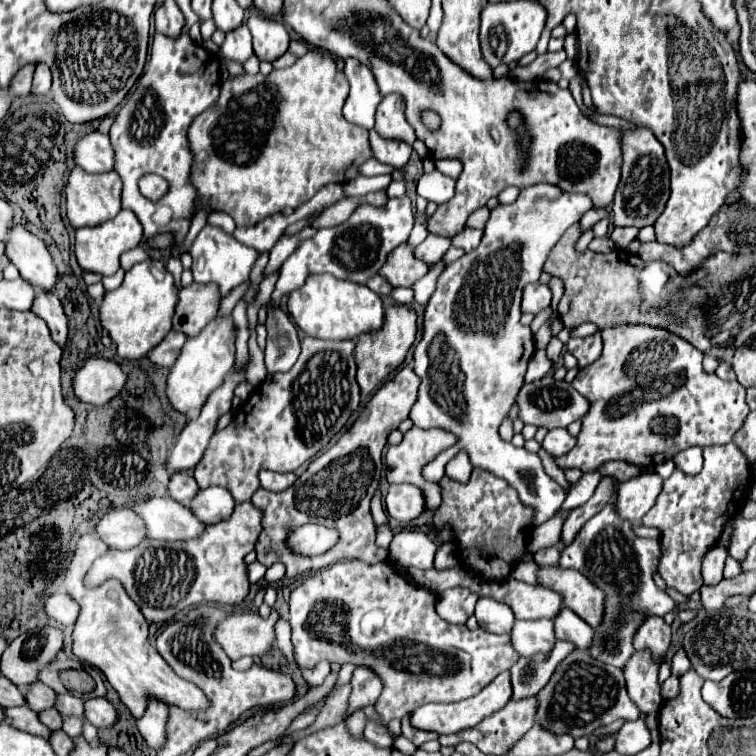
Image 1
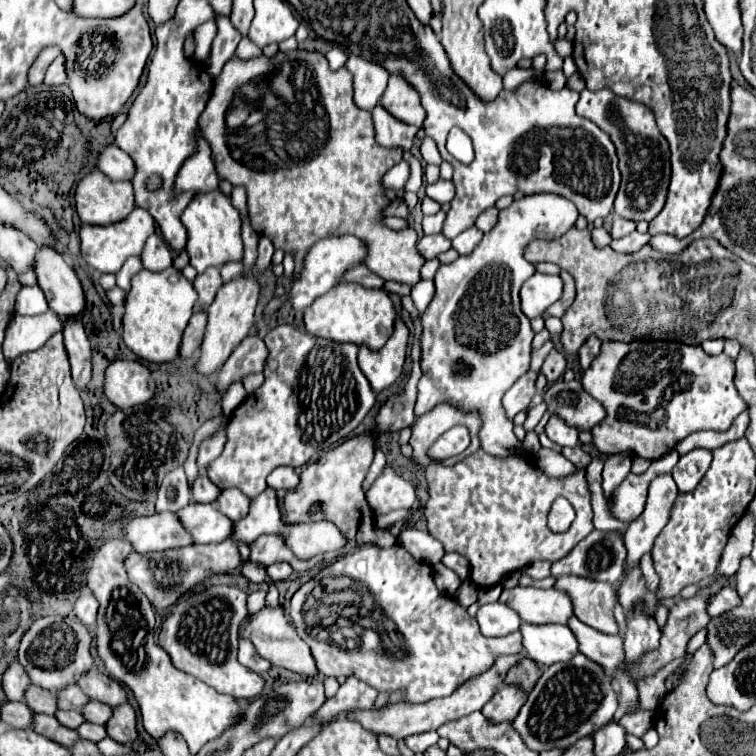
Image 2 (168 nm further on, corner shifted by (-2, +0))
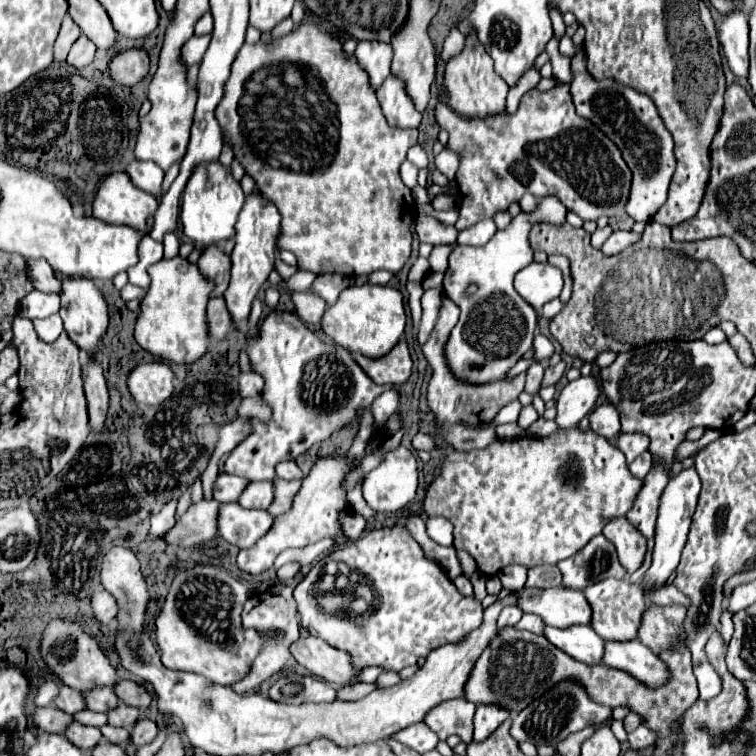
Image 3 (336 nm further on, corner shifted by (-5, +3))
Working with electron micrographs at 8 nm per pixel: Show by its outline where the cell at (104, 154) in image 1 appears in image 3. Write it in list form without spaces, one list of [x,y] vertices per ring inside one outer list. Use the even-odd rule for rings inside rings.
[[[135,159],[125,167],[125,173],[135,187],[139,187],[155,197],[161,193],[161,181],[163,181],[165,173],[155,163]]]

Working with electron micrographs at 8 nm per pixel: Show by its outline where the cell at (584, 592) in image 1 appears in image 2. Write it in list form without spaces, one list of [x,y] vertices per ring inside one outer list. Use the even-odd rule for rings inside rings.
[[[562,576],[556,580],[556,588],[572,598],[574,614],[580,622],[604,634],[620,634],[614,618],[616,592],[612,584],[580,576]]]

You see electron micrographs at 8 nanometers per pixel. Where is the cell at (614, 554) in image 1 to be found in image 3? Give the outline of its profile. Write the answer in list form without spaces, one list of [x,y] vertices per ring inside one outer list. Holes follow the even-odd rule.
[[[603,535],[593,537],[581,549],[583,563],[575,563],[575,559],[559,561],[559,571],[563,573],[563,587],[583,589],[583,585],[593,585],[595,581],[603,581],[607,577],[623,579],[623,567],[617,561],[615,545]]]

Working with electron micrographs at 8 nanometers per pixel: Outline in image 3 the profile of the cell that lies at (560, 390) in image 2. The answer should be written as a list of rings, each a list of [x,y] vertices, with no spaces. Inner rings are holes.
[[[603,401],[601,405],[597,405],[591,413],[589,413],[589,421],[591,421],[591,429],[605,437],[605,439],[611,439],[615,435],[619,435],[619,429],[621,429],[621,423],[619,423],[619,413],[617,409]]]

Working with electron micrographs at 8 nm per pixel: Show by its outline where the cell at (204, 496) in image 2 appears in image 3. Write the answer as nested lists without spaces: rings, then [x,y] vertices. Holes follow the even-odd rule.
[[[221,473],[213,485],[213,499],[219,503],[231,503],[237,501],[239,493],[245,489],[249,481],[243,477],[235,477],[235,475],[227,475]]]

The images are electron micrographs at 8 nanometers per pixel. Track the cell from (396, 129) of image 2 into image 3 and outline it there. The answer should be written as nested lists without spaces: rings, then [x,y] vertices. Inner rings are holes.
[[[387,77],[387,81],[377,89],[377,99],[389,125],[399,129],[417,129],[421,125],[421,113],[411,105],[403,81],[399,83],[395,77]]]

